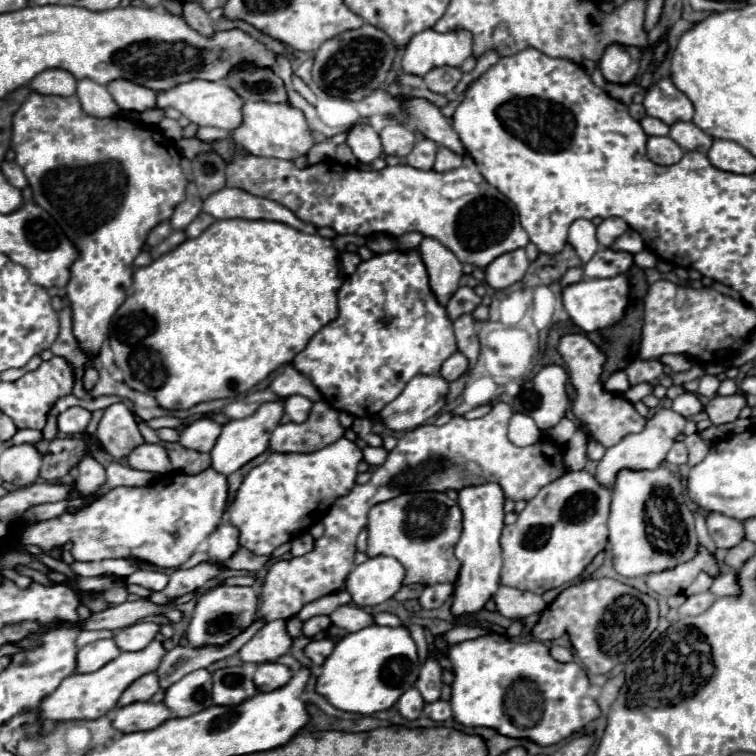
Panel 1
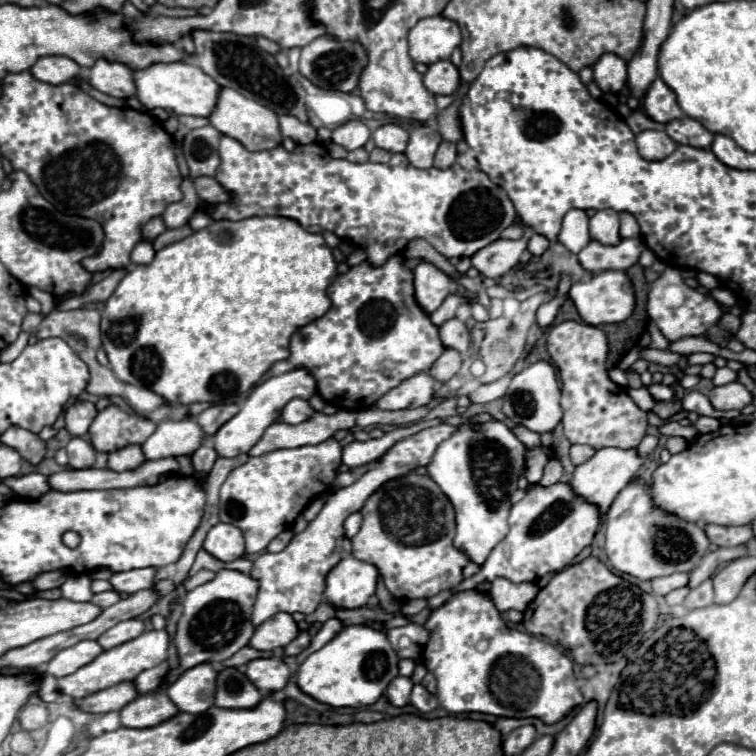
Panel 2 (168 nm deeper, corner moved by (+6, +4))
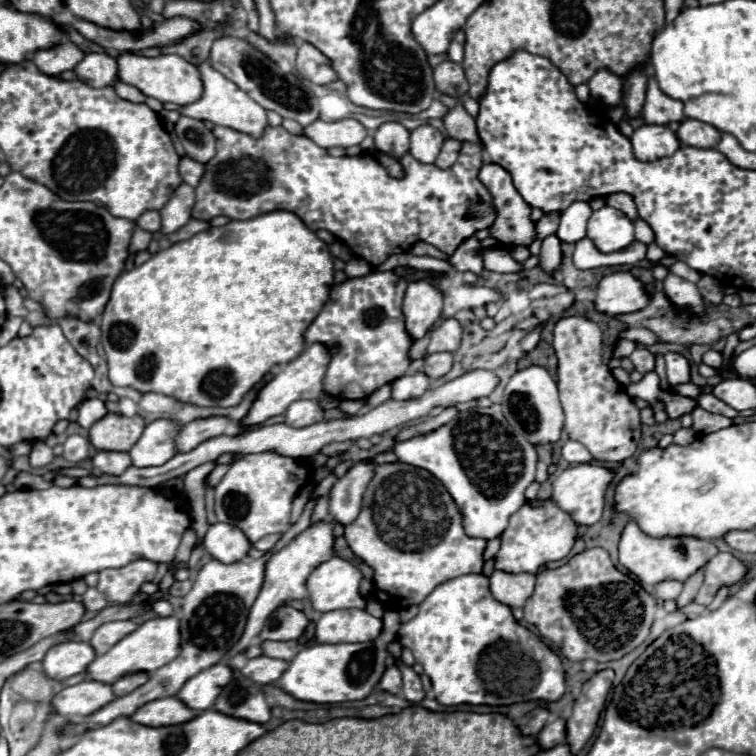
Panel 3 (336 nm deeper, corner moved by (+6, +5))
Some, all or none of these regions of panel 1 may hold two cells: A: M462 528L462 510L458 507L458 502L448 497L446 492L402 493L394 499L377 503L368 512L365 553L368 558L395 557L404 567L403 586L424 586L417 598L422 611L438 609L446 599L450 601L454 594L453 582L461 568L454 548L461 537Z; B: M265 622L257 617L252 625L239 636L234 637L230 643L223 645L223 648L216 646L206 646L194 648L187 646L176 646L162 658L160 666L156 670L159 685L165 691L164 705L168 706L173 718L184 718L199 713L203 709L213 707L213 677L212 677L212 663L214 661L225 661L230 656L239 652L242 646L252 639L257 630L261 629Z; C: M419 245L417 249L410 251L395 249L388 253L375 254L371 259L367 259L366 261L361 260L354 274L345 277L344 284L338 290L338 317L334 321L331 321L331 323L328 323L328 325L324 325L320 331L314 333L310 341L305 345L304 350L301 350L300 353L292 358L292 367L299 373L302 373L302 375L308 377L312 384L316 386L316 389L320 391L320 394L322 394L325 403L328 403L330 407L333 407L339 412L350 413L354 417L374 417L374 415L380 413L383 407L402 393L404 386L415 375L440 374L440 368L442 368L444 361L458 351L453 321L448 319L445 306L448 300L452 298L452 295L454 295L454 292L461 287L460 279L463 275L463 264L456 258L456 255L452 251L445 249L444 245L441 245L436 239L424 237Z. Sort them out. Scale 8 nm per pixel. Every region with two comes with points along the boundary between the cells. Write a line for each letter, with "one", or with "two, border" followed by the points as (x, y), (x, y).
A: two, border (452, 582), (441, 582), (424, 586)
B: two, border (209, 668), (202, 667), (192, 670), (164, 690)
C: two, border (416, 250), (419, 252), (425, 267), (429, 289), (433, 296), (444, 306)

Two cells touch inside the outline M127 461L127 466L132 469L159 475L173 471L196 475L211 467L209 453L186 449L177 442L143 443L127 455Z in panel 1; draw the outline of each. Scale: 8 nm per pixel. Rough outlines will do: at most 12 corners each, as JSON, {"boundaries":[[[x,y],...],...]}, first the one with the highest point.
{"boundaries":[[[163,442],[175,472],[196,475],[211,467],[209,453]],[[143,443],[127,466],[159,475],[173,472],[163,444]]]}

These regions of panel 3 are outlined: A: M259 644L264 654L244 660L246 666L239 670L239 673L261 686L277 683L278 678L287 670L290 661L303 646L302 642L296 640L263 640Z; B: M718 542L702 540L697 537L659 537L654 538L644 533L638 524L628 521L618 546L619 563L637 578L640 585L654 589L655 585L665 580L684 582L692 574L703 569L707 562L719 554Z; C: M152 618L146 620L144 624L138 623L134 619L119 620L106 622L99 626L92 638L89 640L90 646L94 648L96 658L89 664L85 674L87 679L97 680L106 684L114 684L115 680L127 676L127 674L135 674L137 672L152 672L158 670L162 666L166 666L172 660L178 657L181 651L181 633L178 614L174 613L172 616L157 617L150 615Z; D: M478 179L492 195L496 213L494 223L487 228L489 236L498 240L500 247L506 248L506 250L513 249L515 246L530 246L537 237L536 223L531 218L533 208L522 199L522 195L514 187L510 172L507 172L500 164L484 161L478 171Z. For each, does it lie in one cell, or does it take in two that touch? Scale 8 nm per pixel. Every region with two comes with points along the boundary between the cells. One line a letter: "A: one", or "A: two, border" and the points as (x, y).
A: two, border (262, 655), (284, 659), (288, 663)
B: one
C: two, border (138, 623), (130, 633), (119, 639), (104, 653), (96, 655)
D: one

